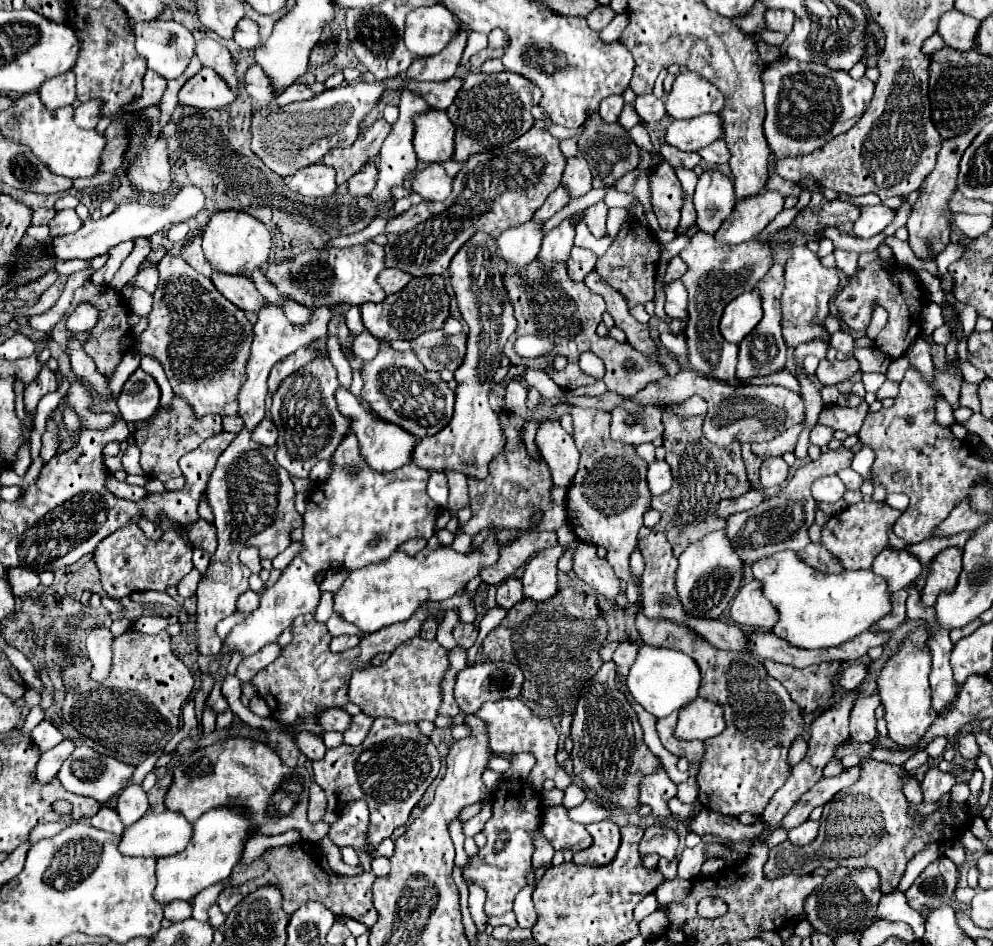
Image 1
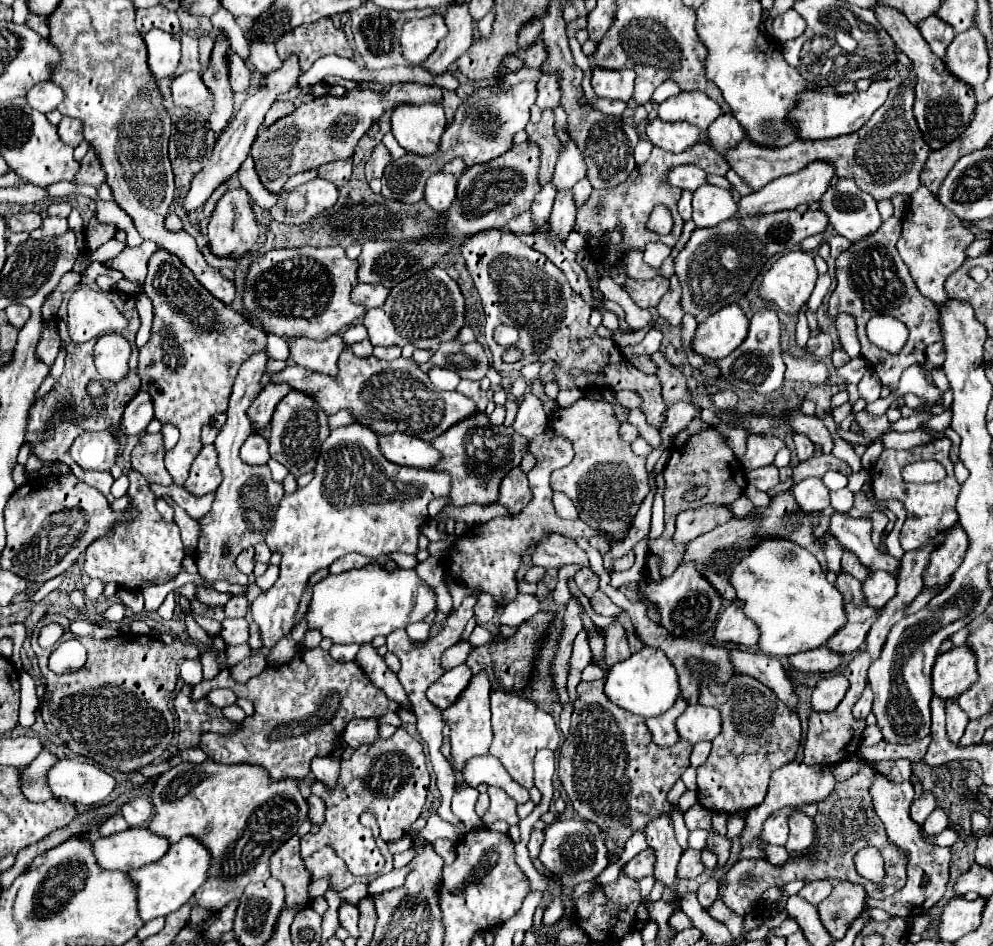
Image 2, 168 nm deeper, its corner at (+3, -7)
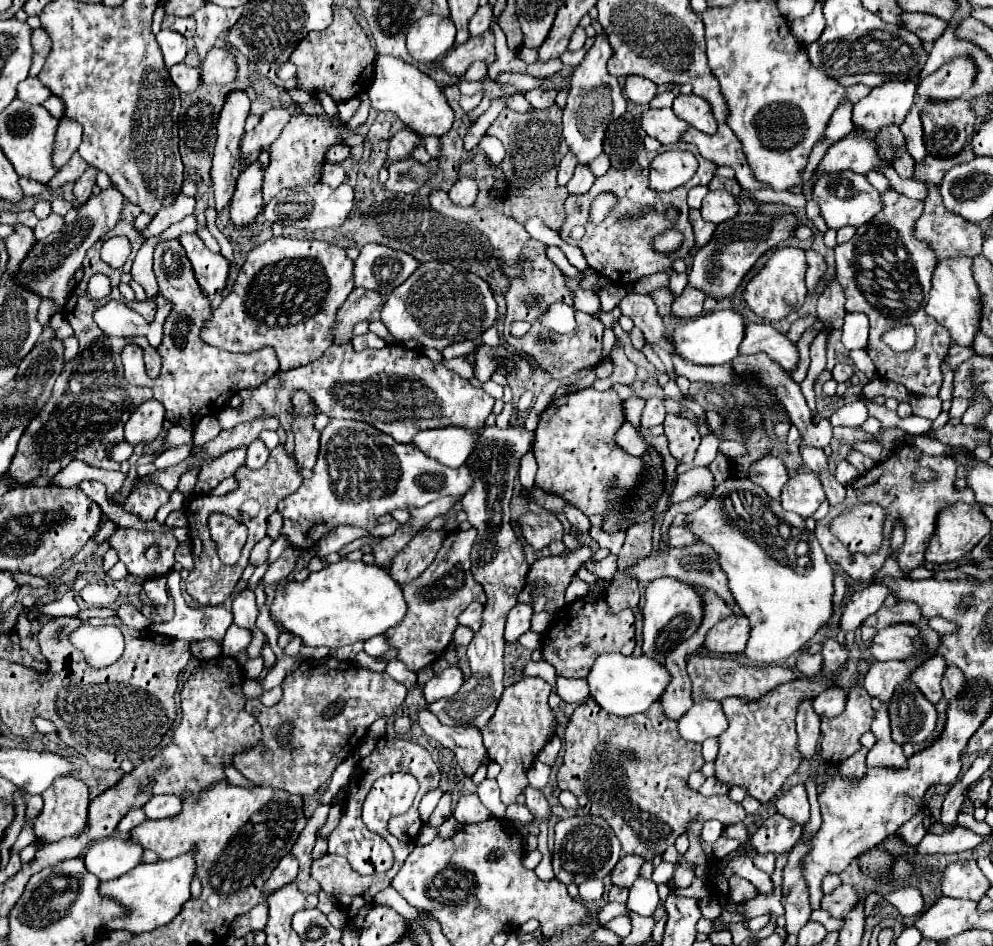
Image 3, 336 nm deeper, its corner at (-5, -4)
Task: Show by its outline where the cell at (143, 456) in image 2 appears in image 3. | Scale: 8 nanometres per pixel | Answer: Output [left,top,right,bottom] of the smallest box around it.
[163,426,191,448]

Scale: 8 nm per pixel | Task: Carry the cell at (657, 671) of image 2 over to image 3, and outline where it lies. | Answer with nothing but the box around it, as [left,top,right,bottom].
[587,652,671,716]

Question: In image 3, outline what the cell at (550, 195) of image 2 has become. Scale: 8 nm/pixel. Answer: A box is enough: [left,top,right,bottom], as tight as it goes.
[557,152,577,186]

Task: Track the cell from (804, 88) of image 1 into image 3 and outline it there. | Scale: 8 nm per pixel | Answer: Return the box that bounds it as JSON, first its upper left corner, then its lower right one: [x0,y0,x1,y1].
[853,80,917,134]

